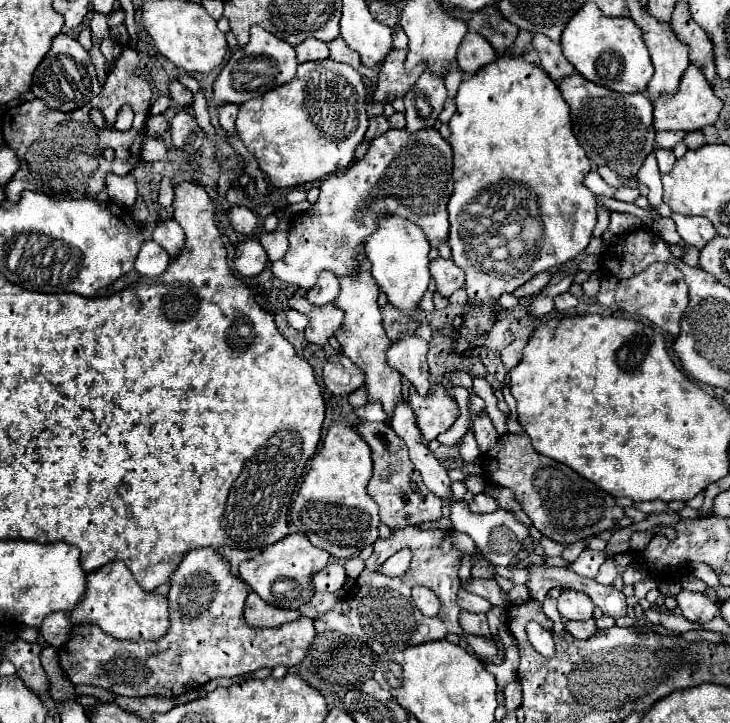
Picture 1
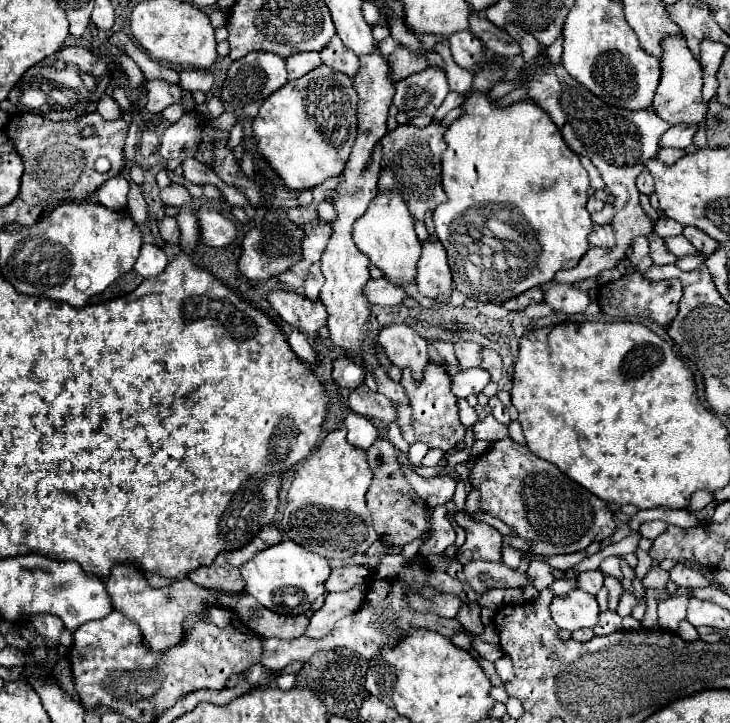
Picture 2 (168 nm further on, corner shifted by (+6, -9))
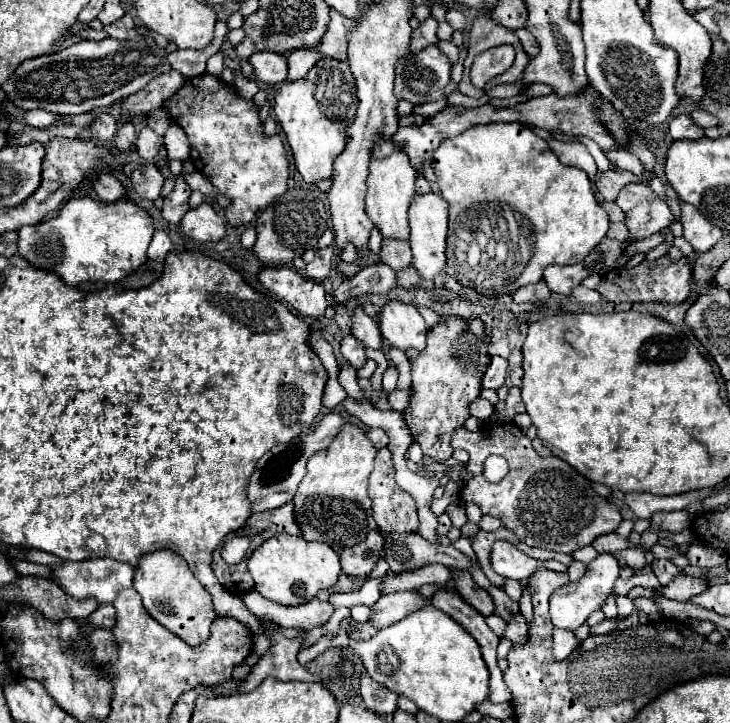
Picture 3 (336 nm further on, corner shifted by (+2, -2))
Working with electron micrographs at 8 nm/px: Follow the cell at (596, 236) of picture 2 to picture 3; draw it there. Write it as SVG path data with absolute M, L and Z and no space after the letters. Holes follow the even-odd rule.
M612 223L606 237L616 239L616 241L626 241L628 239L628 227L626 227L626 223Z

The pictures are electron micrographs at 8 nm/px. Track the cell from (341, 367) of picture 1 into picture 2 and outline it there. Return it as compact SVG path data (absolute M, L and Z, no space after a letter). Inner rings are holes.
M342 356L342 358L336 358L334 362L332 362L332 380L338 384L338 386L342 386L342 388L350 388L350 390L354 390L354 388L358 388L362 382L364 382L364 368L358 364L358 362L354 362L352 358L346 358L346 356Z

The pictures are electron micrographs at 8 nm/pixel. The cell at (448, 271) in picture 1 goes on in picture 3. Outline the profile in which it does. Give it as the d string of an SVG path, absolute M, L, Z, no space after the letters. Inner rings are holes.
M424 193L424 195L414 195L414 203L410 203L410 247L412 247L412 265L418 269L420 277L424 279L434 279L444 267L446 267L446 229L448 229L448 203L442 195L438 193Z

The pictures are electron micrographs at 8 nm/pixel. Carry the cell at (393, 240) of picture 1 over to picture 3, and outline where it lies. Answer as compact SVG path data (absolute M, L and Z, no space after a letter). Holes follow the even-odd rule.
M378 135L372 149L372 157L370 157L370 175L366 179L368 183L366 213L370 221L382 231L384 237L396 237L404 241L410 237L408 207L412 197L416 195L414 179L416 179L416 169L410 165L410 159L402 151L402 145L396 143L392 137L386 139L384 135Z

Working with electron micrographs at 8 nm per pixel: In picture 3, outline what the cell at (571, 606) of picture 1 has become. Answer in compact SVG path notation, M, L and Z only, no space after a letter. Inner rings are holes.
M600 553L588 567L586 573L582 575L582 579L578 581L570 581L568 585L556 589L550 597L550 617L552 617L552 625L554 627L562 627L568 631L574 631L576 627L580 627L590 613L598 611L606 597L612 593L612 585L618 579L618 559L612 553Z

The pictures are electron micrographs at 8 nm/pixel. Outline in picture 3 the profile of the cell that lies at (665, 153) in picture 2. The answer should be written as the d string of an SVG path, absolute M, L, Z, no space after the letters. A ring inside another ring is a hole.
M688 115L674 117L670 121L670 125L668 125L668 131L670 131L670 135L672 135L674 141L676 139L700 139L700 137L704 137L704 129L698 127L692 121L692 117L688 117Z

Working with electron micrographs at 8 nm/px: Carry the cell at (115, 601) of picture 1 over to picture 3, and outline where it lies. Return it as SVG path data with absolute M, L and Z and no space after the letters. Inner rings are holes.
M162 549L144 555L136 567L134 589L140 593L146 611L186 643L200 645L210 637L210 625L216 619L212 597L202 587L202 583L198 583L198 579L186 567L186 561L182 561L178 553Z

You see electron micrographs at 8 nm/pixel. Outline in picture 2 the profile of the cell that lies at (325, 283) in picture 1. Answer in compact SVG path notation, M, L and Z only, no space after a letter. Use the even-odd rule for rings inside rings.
M312 264L310 270L308 270L306 284L304 284L304 296L310 302L318 302L318 292L320 292L322 284L324 284L324 276L320 272L320 264Z

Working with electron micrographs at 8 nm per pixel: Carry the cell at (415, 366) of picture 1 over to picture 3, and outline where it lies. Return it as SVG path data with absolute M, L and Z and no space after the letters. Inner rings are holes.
M398 299L388 301L380 311L378 325L380 325L382 337L390 345L394 345L402 351L406 351L406 349L422 351L422 347L426 347L428 327L414 305L402 303Z

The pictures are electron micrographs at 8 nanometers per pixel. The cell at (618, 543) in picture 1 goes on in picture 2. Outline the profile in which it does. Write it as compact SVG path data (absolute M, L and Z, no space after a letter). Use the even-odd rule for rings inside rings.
M604 574L604 586L608 588L608 606L610 606L610 610L616 610L620 598L622 598L622 592L624 592L622 584L616 578Z

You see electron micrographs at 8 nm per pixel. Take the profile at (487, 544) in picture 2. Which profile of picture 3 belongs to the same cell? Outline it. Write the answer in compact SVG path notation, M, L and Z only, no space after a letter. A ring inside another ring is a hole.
M496 541L492 547L492 569L506 577L521 581L528 579L538 567L566 573L567 567L557 560L539 561L524 555L522 551L512 547L508 541Z

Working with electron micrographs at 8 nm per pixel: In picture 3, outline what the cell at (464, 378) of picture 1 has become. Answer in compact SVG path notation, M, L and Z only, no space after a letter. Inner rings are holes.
M494 355L490 361L490 367L482 379L482 387L484 389L500 389L506 379L506 369L508 369L508 361Z

